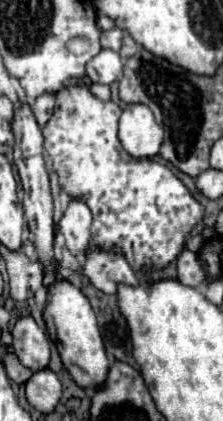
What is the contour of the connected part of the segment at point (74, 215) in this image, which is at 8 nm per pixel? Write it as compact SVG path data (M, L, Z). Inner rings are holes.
M75 196L69 200L67 210L63 212L63 218L59 220L59 232L65 238L67 248L75 254L81 256L91 242L91 212L89 206L83 202L81 196Z

